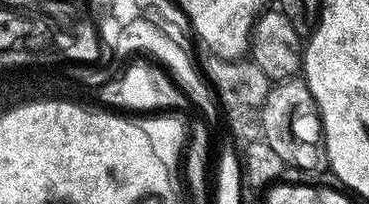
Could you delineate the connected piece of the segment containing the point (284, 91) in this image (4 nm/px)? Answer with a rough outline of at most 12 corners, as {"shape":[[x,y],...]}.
{"shape":[[305,78],[275,82],[263,139],[299,172],[324,163],[322,118]]}

